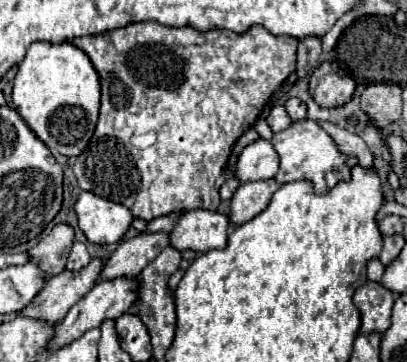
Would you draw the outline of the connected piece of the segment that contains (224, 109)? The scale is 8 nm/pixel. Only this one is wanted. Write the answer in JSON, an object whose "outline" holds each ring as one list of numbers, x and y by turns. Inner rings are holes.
{"outline":[[132,21,126,27,116,27,100,35,74,37,70,43,90,57,102,87,96,131,72,167,78,187,126,205,136,219,144,221,180,209,218,209,220,195,214,181,226,167,238,137,256,123,270,95,296,71,298,49,296,37,272,35,260,25,252,25,244,33,234,33,230,29,176,29,156,21],[134,137,152,139,152,143,136,147,132,143]]}

